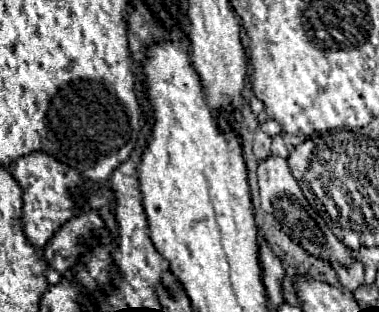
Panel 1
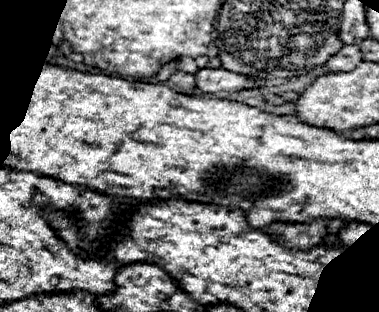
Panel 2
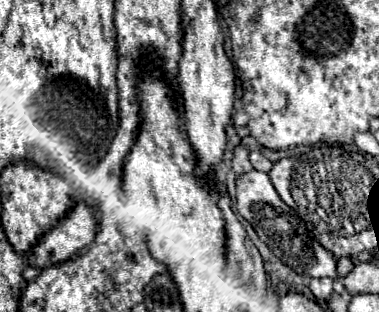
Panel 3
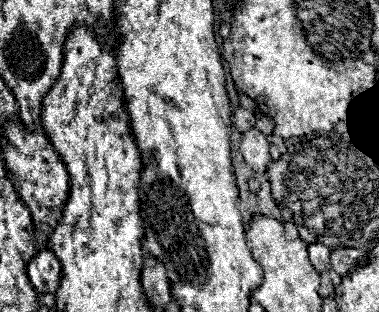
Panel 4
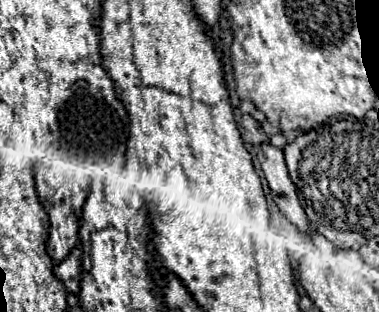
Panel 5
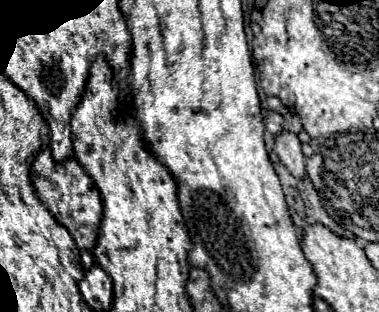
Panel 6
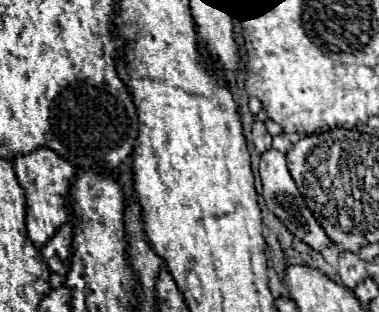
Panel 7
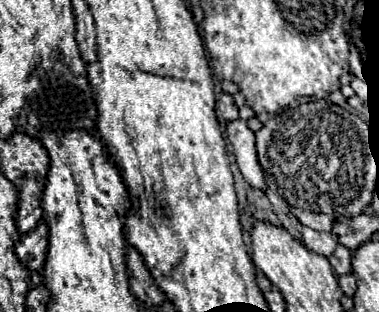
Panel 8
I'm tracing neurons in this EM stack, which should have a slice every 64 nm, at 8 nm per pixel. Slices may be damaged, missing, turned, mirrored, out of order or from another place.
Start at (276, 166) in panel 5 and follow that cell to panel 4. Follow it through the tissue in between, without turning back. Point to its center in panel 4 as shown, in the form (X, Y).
(254, 146)

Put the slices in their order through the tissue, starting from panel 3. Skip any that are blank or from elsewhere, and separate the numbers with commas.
3, 1, 7, 5, 8, 2, 6, 4

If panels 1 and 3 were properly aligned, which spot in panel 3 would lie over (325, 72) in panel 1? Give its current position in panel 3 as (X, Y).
(310, 85)

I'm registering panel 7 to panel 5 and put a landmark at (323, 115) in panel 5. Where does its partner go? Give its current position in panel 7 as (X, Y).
(325, 119)

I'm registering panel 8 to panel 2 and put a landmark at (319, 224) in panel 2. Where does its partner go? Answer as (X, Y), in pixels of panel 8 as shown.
(159, 290)

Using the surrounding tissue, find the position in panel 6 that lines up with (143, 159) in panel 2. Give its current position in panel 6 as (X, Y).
(181, 136)

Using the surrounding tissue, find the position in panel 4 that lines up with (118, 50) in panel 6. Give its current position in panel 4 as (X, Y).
(98, 30)

